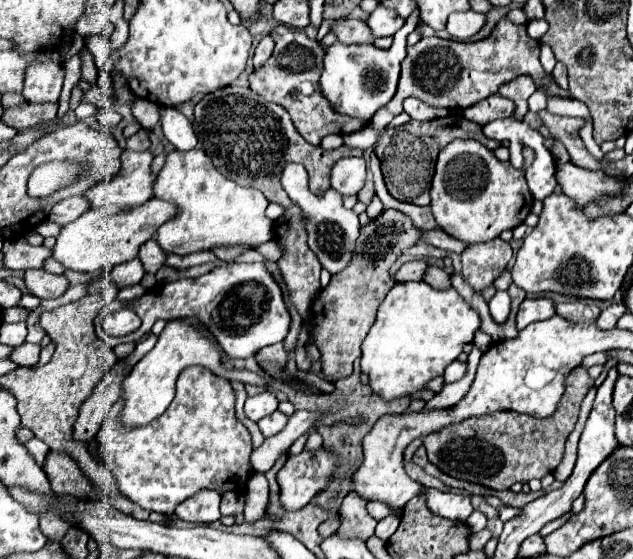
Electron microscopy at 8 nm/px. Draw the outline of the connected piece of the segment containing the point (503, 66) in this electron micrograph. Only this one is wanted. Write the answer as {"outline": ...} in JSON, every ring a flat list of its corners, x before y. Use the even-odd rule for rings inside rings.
{"outline":[[502,18,492,34,478,42,444,40,438,36,420,38,418,44,408,46,408,54,402,60,396,96,384,108,380,108,380,112,376,112,372,118,372,128,384,130,402,112,402,100,408,96,414,96,434,108,468,108,490,94,496,94,504,82,510,82,520,74,530,74,536,84,548,86,548,94,570,96,568,90,556,86,550,74,544,72,540,64,540,44,528,36,524,24,518,26]]}

